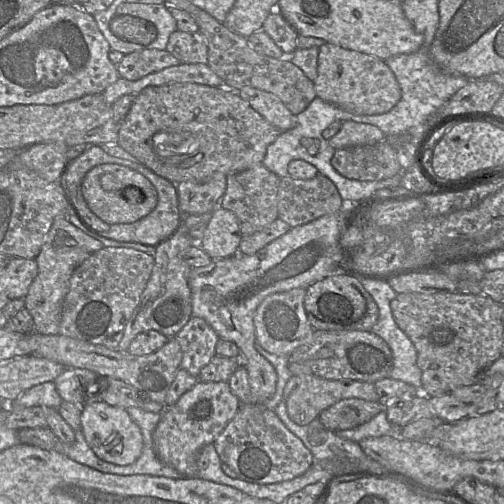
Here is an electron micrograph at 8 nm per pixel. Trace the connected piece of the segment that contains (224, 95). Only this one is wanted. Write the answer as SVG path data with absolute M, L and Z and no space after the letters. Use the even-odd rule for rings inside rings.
M173 83L147 87L136 95L127 115L120 123L118 145L132 154L137 159L137 163L144 165L170 182L178 184L183 181L208 181L215 173L229 175L262 163L268 146L277 139L281 132L255 111L236 91L223 86ZM157 132L191 133L198 139L199 148L192 155L181 158L176 163L167 164L162 161L166 158L155 153L153 135Z

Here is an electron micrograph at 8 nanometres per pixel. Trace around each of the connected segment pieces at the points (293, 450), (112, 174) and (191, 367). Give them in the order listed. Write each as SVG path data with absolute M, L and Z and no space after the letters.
M241 404L213 445L221 462L235 471L236 478L251 483L274 484L292 480L307 472L315 462L303 442L263 404Z
M107 163L92 168L83 180L82 192L92 212L108 224L136 222L149 215L158 203L158 192L150 180L119 164Z
M192 316L175 338L183 353L181 368L198 378L201 369L216 355L218 334L203 318Z

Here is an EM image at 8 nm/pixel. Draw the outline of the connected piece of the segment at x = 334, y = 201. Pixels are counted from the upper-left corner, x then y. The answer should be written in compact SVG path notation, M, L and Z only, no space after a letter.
M318 173L311 179L295 179L291 176L280 178L277 194L278 219L286 222L290 228L310 223L328 214L338 214L342 209L341 198L335 184Z

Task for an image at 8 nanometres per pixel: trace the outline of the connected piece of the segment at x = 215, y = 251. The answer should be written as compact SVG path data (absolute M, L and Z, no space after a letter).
M220 206L211 214L203 238L197 243L212 260L237 255L242 234L236 215Z

